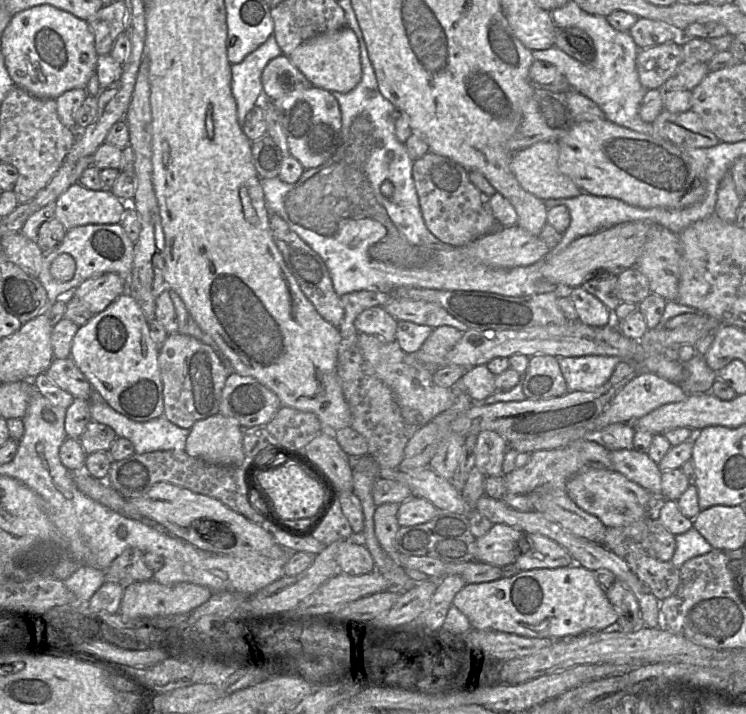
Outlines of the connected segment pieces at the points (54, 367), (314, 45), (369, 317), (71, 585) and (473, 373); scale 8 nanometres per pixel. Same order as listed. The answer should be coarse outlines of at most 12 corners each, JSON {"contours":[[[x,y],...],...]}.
{"contours":[[[71,357],[54,358],[45,374],[74,398],[91,385]],[[351,28],[300,44],[290,61],[315,87],[348,93],[362,78]],[[382,306],[355,320],[358,333],[396,341],[398,321]],[[79,566],[63,581],[80,604],[105,582],[105,571]],[[486,365],[467,368],[455,387],[474,403],[497,390],[495,375]]]}

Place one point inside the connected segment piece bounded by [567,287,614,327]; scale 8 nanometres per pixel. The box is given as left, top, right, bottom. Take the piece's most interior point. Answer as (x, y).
(591, 311)

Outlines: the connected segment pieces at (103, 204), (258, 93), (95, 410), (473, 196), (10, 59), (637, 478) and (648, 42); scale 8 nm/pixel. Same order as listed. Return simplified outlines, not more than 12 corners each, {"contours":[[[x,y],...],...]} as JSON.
{"contours":[[[72,183],[55,201],[65,230],[120,224],[133,208],[108,190]],[[274,35],[231,65],[237,118],[264,98],[262,73],[282,55]],[[107,403],[91,421],[130,440],[136,454],[185,451],[190,429],[164,414],[133,421]],[[428,152],[412,178],[425,226],[466,246],[496,223],[467,171]],[[49,4],[13,15],[14,85],[56,99],[98,60],[88,22]],[[611,451],[613,470],[662,497],[662,471],[647,453]],[[639,18],[629,34],[639,49],[679,39],[665,22]]]}

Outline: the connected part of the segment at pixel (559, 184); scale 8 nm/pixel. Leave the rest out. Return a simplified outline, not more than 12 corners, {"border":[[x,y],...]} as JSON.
{"border":[[557,141],[516,152],[510,170],[540,200],[582,191],[558,168]]}

